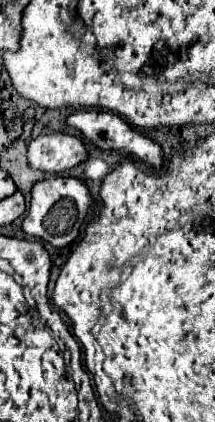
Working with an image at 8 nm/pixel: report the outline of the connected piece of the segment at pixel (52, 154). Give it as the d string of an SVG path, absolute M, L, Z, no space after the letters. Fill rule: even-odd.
M51 133L51 135L41 135L33 139L29 143L27 157L33 169L59 175L87 161L89 151L83 145L83 141L73 135Z

